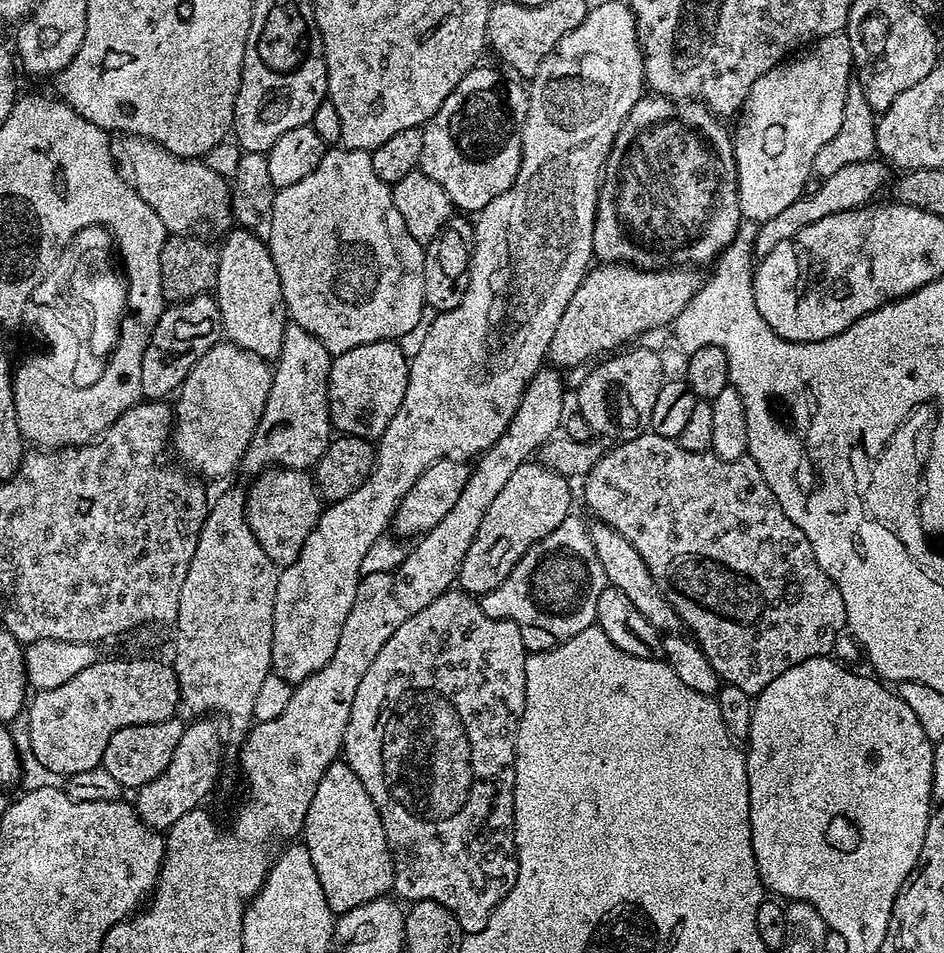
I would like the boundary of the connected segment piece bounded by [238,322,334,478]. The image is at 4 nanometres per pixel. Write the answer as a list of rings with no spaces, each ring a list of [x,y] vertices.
[[[288,323],[282,338],[282,350],[275,357],[272,368],[272,385],[262,410],[262,418],[248,443],[239,471],[255,478],[266,468],[311,469],[322,458],[334,436],[328,409],[328,379],[332,353],[302,326]]]

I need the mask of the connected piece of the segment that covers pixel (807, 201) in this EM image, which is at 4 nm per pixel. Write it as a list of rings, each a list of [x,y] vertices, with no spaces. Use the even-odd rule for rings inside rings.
[[[873,158],[862,162],[850,162],[850,166],[842,166],[842,170],[838,170],[837,173],[823,177],[816,189],[813,187],[807,194],[799,196],[797,200],[790,202],[790,206],[786,206],[786,210],[774,214],[774,218],[763,221],[756,228],[755,251],[760,256],[765,256],[770,254],[770,250],[774,250],[774,246],[778,246],[778,242],[794,238],[798,230],[818,222],[818,218],[865,207],[873,199],[871,196],[887,182],[888,171],[889,165],[883,159]]]

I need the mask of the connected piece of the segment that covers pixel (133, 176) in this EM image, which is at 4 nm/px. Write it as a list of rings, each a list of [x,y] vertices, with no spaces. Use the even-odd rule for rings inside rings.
[[[127,134],[115,141],[114,155],[117,165],[122,166],[132,188],[162,218],[162,226],[172,234],[188,234],[201,224],[212,232],[224,234],[233,227],[232,193],[227,179],[224,180],[200,158],[185,158],[170,154],[160,144],[141,136]]]

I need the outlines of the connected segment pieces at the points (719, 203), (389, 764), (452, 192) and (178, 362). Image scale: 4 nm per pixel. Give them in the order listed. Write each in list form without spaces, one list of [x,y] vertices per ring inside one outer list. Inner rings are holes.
[[[657,94],[643,95],[632,107],[605,163],[592,243],[597,261],[631,264],[641,270],[711,265],[735,239],[742,217],[736,193],[734,140],[711,110],[700,102],[677,102]]]
[[[449,590],[438,598],[434,598],[434,602],[430,602],[430,606],[422,606],[422,610],[418,610],[418,614],[414,614],[414,618],[406,618],[406,622],[402,622],[402,626],[398,626],[398,630],[394,630],[394,634],[390,634],[390,642],[386,642],[386,646],[382,646],[382,650],[378,650],[378,658],[374,658],[374,662],[370,662],[370,670],[366,670],[366,674],[362,674],[362,682],[358,682],[358,690],[354,693],[354,706],[350,706],[350,722],[346,726],[342,756],[346,763],[352,767],[354,774],[358,774],[358,778],[362,778],[362,786],[366,786],[366,794],[370,794],[370,798],[382,818],[382,826],[386,830],[386,842],[388,843],[388,849],[392,852],[392,861],[394,862],[395,895],[399,897],[401,901],[408,900],[407,902],[415,902],[418,900],[433,900],[442,906],[446,906],[446,910],[450,910],[450,914],[454,914],[454,918],[458,918],[458,926],[465,934],[477,932],[478,930],[486,930],[486,922],[490,922],[490,914],[494,914],[494,910],[500,905],[502,898],[506,898],[506,894],[510,894],[510,890],[514,886],[516,875],[518,874],[518,866],[520,864],[516,860],[516,839],[514,838],[516,727],[520,724],[520,715],[524,709],[524,703],[526,702],[526,662],[528,661],[528,657],[529,653],[526,651],[524,643],[522,642],[522,634],[514,622],[490,618],[482,610],[482,606],[477,597],[463,590]]]
[[[477,66],[471,68],[454,86],[450,98],[442,102],[440,109],[434,113],[423,125],[422,131],[422,158],[419,171],[426,174],[426,178],[434,178],[442,190],[451,198],[453,205],[464,212],[478,214],[498,194],[506,194],[514,182],[514,178],[520,169],[522,154],[522,126],[526,122],[526,110],[528,109],[528,94],[519,79],[507,80],[503,71],[495,72],[492,68]]]
[[[205,294],[169,303],[158,318],[150,342],[142,354],[140,396],[150,400],[171,397],[184,383],[198,358],[202,358],[202,354],[206,354],[206,350],[215,344],[221,343],[223,336],[224,327],[215,295]]]

